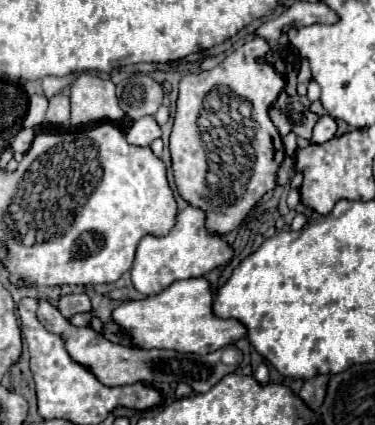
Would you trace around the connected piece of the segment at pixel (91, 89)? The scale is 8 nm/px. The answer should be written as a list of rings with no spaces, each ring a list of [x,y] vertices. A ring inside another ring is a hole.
[[[79,74],[71,84],[71,126],[101,120],[121,120],[125,112],[119,108],[115,84],[93,74]]]

